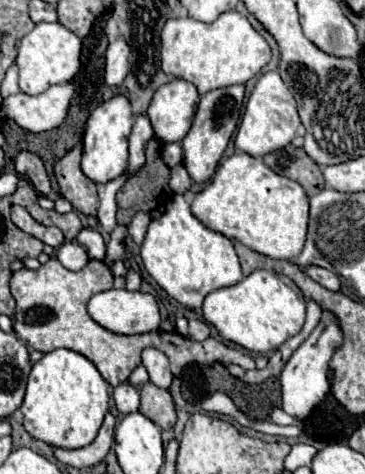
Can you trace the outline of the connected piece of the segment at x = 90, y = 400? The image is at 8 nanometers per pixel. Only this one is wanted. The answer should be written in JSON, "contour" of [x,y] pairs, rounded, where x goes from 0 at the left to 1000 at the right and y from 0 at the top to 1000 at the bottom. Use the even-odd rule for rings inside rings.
{"contour":[[[159,734],[121,747],[88,772],[55,865],[66,873],[66,903],[88,924],[159,945],[225,945],[263,924],[296,869],[296,848],[296,806],[268,776],[236,751]]]}

